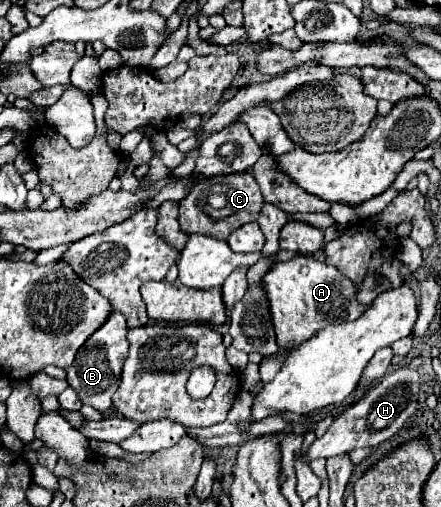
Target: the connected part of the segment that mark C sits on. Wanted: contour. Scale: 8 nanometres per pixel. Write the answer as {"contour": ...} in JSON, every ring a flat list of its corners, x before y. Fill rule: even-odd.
{"contour":[[242,172,242,174,228,174,228,176,212,176,194,184,188,196,180,200,180,218,178,218,180,228,188,236,202,234,202,236,226,240,230,232,234,232,242,224,258,220,262,202,264,198,252,174],[214,198,218,198,218,204,214,204]]}

